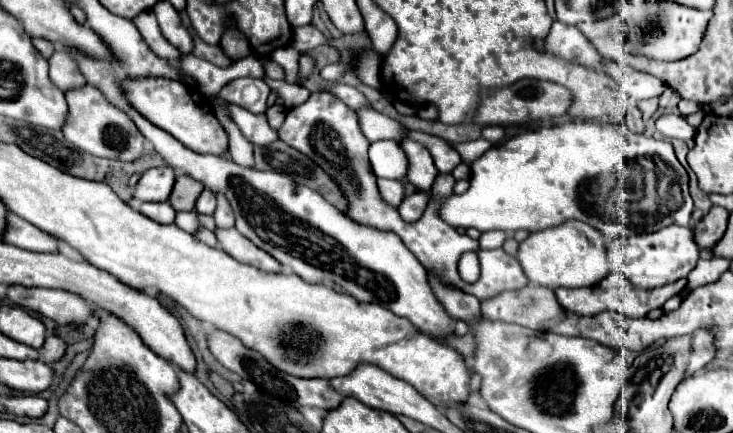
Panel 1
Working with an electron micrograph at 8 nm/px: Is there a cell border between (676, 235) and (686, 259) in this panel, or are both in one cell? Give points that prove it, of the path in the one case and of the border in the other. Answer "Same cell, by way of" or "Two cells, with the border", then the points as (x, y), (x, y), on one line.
Same cell, by way of (683, 250)

